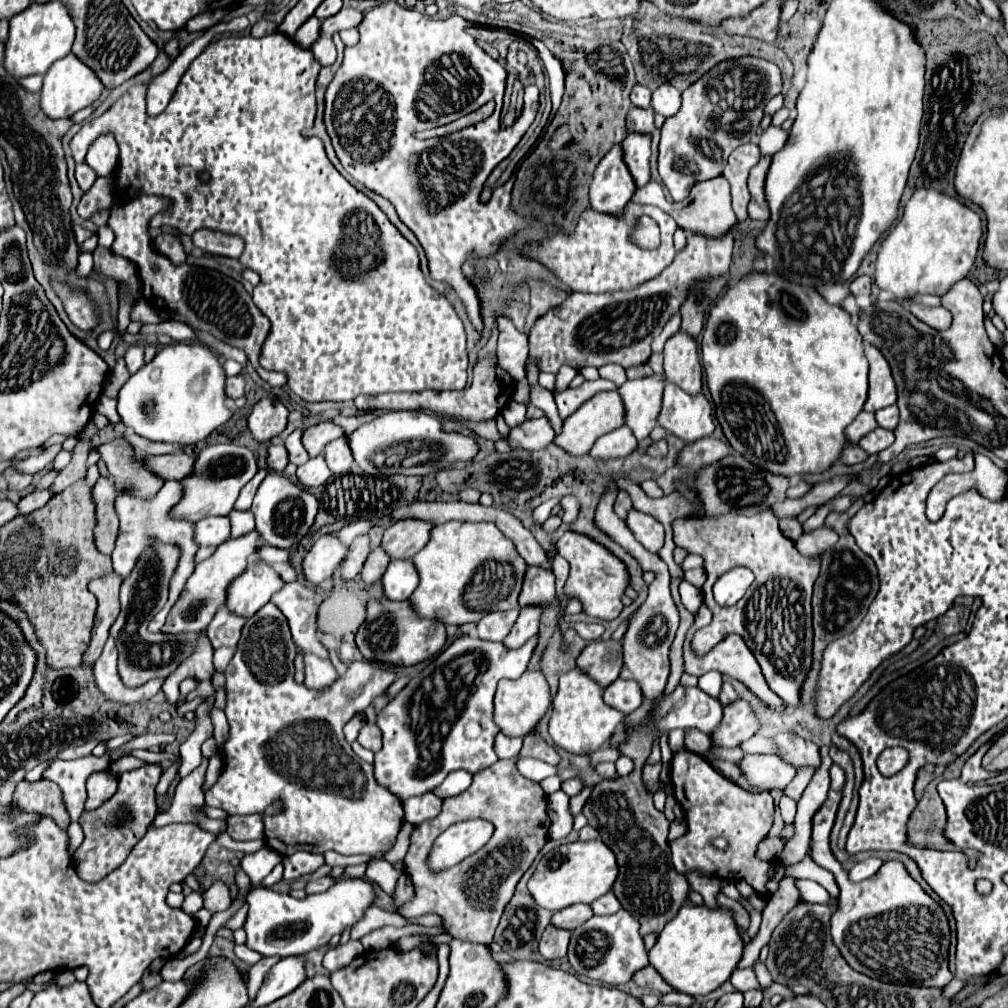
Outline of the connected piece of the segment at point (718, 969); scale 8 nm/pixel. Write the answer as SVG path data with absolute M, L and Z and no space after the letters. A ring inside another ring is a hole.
M686 903L680 907L678 915L666 923L658 935L656 945L650 949L650 965L660 973L660 977L676 991L662 997L664 1005L694 1007L694 997L708 995L728 981L730 973L736 969L742 957L744 943L738 935L738 927L728 909L708 909L706 905ZM686 993L686 995L684 995ZM692 995L692 997L690 997Z

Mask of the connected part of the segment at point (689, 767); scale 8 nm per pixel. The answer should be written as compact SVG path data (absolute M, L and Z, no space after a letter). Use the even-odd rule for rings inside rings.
M686 749L676 751L672 755L672 785L674 785L674 797L678 801L678 805L684 809L684 819L686 819L686 833L674 841L670 841L670 849L672 849L672 863L674 869L678 873L690 873L690 871L700 871L706 875L712 875L716 879L722 881L746 881L750 883L756 891L760 891L760 895L766 895L766 873L768 873L768 861L760 861L756 859L756 847L758 843L766 837L766 833L772 827L772 819L774 819L774 801L772 795L768 791L762 793L754 793L754 791L746 791L740 785L728 781L726 777L722 777L706 759L702 759L696 753L690 753ZM716 837L724 837L728 841L726 849L716 849L712 845L712 841Z

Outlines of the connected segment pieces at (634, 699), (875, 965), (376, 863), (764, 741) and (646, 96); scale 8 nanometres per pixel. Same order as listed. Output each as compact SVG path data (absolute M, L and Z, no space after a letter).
M616 679L608 689L604 689L604 703L622 711L624 715L638 709L642 701L644 697L640 695L640 687L634 681Z
M832 765L830 767L830 779L832 779L832 783L830 783L830 791L828 791L828 799L822 803L822 807L814 813L814 817L812 817L812 849L810 849L810 857L818 863L818 865L822 865L824 869L830 869L832 873L834 873L834 877L836 877L836 883L838 883L838 887L840 887L840 897L838 897L838 905L836 905L836 911L832 913L832 929L830 929L830 935L832 935L832 941L834 941L834 945L838 947L838 951L842 953L842 957L848 961L848 965L852 967L852 969L856 969L856 971L860 971L860 973L864 973L864 975L868 975L868 977L872 977L872 979L880 979L880 981L884 981L884 983L896 983L896 985L914 985L914 987L944 987L946 983L950 983L952 981L952 973L948 971L948 947L950 947L950 927L948 927L948 919L946 919L946 915L944 915L944 911L942 911L942 907L908 875L908 871L904 869L904 865L900 863L900 861L886 861L880 869L878 869L878 875L874 875L872 879L876 879L876 883L852 883L850 879L848 879L848 875L844 873L844 869L840 867L840 863L834 859L834 855L832 855L832 851L830 851L830 843L828 843L828 835L830 835L830 829L832 829L832 823L834 823L834 815L836 815L836 811L838 811L838 805L840 805L840 799L842 799L842 787L844 787L844 771L838 767L838 765Z
M374 859L368 863L368 869L366 869L366 877L372 879L372 881L378 881L382 891L386 891L388 895L392 895L394 891L394 885L400 877L400 873L384 859Z
M754 735L746 743L740 743L740 749L746 753L776 753L772 741L768 737L760 737L760 735Z
M634 85L632 93L630 93L630 99L632 99L632 105L636 107L648 107L650 105L650 89L644 87L644 85Z

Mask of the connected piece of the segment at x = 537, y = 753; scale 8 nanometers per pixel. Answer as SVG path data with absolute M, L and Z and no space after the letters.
M532 731L532 735L526 735L524 737L524 747L520 751L520 757L536 757L536 759L544 759L546 763L558 763L558 753L546 745L546 741L536 733Z

